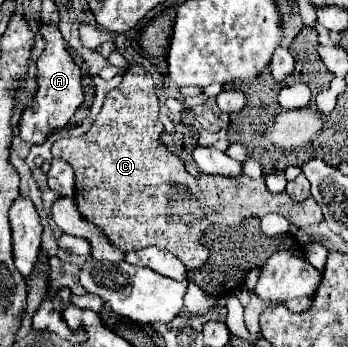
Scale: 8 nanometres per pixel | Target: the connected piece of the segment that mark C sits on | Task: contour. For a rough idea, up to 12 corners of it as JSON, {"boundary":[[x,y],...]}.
{"boundary":[[130,65],[92,129],[58,139],[78,211],[126,253],[188,271],[216,223],[324,220],[314,197],[190,175]]}

